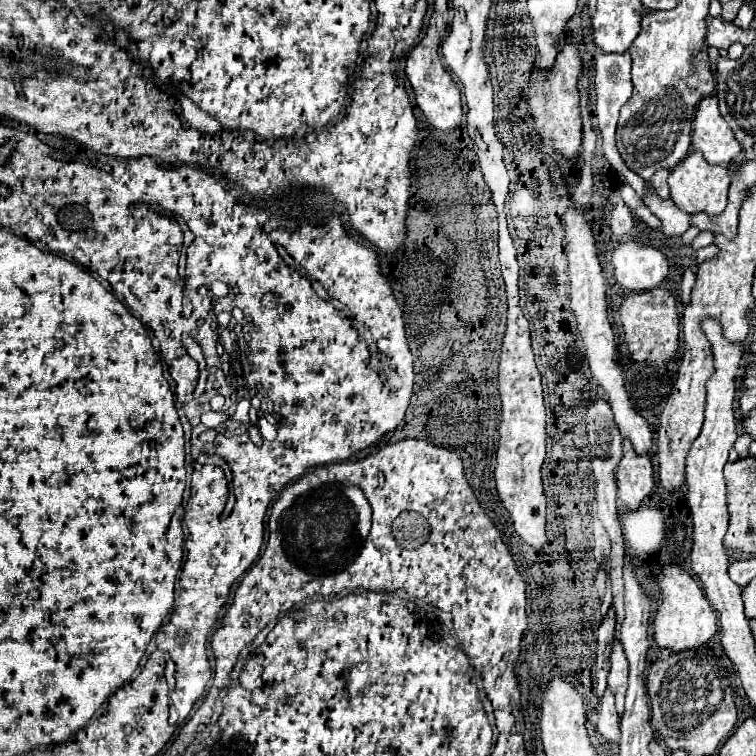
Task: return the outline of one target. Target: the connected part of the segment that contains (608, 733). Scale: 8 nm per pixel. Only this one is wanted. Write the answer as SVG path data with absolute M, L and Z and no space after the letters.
M605 689L603 697L599 699L597 705L597 733L601 733L609 743L619 741L619 713L615 709L615 699L609 689Z

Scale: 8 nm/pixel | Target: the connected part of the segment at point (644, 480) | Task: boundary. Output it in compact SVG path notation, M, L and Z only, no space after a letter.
M623 439L623 459L617 467L619 499L627 509L635 511L655 487L655 473L649 457L639 457L629 439Z

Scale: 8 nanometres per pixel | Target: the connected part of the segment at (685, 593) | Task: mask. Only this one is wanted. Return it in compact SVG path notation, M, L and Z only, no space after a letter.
M669 565L659 575L661 585L661 603L655 613L655 643L657 647L667 647L671 651L685 651L685 649L699 649L717 633L717 615L709 601L705 599L701 587L695 579L685 573L683 569Z

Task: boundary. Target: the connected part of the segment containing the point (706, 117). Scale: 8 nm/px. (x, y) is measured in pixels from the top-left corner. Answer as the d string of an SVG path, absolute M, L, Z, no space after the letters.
M705 97L695 113L693 119L693 137L691 147L695 151L701 151L705 159L711 165L731 165L731 161L743 153L741 143L737 143L737 137L733 131L729 131L729 125L721 117L717 97Z

